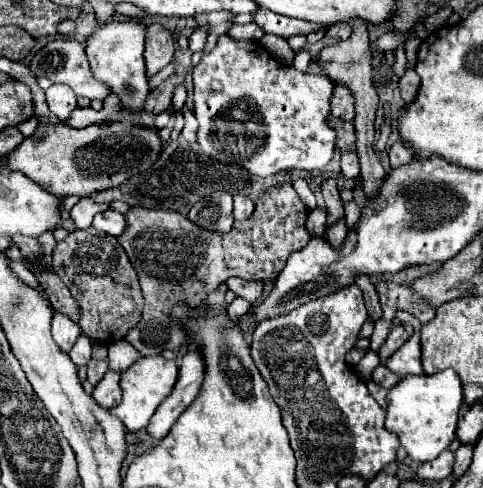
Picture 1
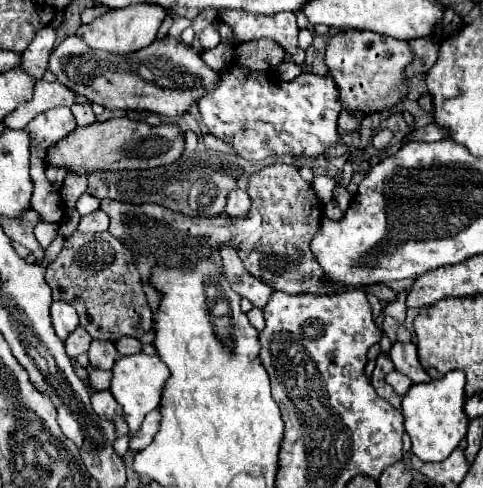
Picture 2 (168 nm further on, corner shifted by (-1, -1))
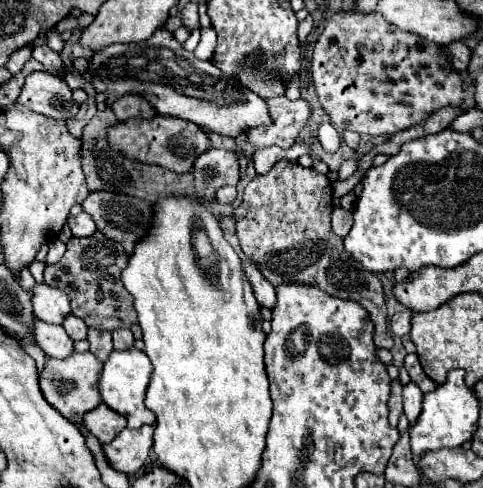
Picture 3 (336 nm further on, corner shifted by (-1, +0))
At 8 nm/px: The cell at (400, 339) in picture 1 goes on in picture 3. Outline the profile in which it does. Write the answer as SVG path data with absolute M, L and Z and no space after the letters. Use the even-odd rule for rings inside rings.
M404 309L400 313L394 313L392 319L390 319L390 331L392 335L402 337L402 335L409 334L411 331L411 319L412 311L410 309Z

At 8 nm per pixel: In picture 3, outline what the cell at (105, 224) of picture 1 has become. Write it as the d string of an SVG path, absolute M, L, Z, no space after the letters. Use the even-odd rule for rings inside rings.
M82 211L80 215L76 215L76 217L70 217L68 223L70 223L72 235L76 235L76 237L88 237L88 235L96 233L96 223L94 223L92 217L90 217L88 213L84 213L84 211Z

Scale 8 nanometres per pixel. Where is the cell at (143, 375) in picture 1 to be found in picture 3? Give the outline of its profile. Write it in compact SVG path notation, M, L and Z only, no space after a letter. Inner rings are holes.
M126 349L126 351L112 351L112 355L108 357L108 361L104 363L102 369L102 377L100 377L100 393L102 393L102 401L112 407L114 411L122 413L128 419L128 427L130 429L138 429L140 425L154 425L156 415L144 405L144 393L146 393L146 385L152 377L152 363L148 359L146 353L142 353L140 349Z

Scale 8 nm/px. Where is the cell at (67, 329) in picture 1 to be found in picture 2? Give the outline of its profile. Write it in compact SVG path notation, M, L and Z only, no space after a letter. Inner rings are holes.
M52 302L50 316L52 316L54 330L62 340L68 338L68 334L72 330L76 330L76 326L78 326L78 314L68 302Z

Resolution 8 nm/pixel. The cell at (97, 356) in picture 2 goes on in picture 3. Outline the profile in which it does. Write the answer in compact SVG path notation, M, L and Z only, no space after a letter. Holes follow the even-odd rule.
M88 329L88 343L90 351L104 363L106 357L112 353L112 337L110 331L98 331L98 329Z

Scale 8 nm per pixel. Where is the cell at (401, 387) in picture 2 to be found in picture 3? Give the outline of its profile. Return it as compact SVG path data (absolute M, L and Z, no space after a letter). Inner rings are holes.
M406 383L402 387L402 399L404 399L404 413L410 419L410 425L416 423L418 415L420 415L420 407L422 407L422 391L416 383Z

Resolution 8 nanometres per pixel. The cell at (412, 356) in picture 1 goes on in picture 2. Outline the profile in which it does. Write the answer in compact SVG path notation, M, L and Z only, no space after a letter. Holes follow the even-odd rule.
M396 342L392 346L390 358L396 366L398 372L406 374L408 378L412 378L412 382L430 382L432 378L426 374L426 370L422 368L422 364L418 362L418 354L416 354L416 346L412 342Z

